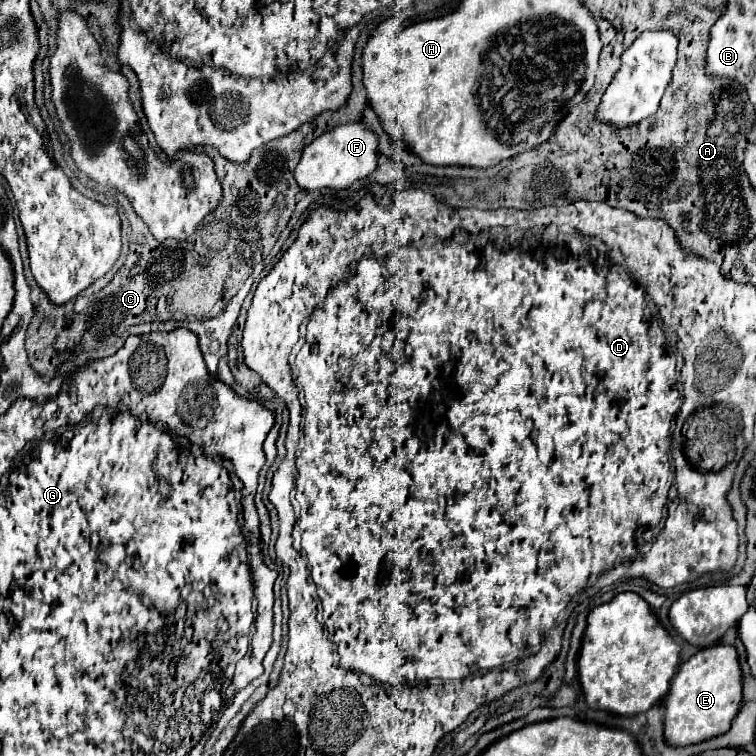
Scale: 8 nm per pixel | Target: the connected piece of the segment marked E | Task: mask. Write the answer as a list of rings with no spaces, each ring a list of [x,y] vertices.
[[[733,645],[701,649],[681,663],[665,699],[665,739],[675,747],[701,743],[729,731],[743,701],[743,675]]]

